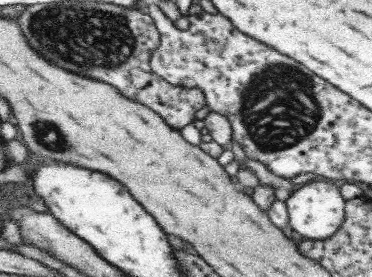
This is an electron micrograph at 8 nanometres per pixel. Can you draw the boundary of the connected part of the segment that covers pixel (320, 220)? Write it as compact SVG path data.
M324 180L310 181L297 190L285 201L289 209L290 223L296 237L323 240L338 233L344 223L346 207L340 189L332 182Z

